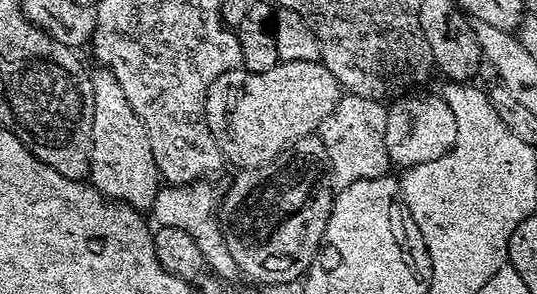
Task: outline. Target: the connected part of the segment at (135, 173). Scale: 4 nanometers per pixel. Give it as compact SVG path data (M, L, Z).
M104 67L91 71L93 125L90 131L88 180L106 197L127 203L138 211L150 210L161 186L161 176L149 144L148 131L129 105L120 82Z

